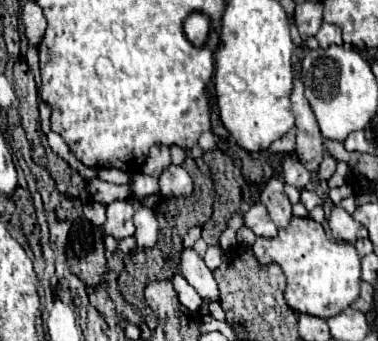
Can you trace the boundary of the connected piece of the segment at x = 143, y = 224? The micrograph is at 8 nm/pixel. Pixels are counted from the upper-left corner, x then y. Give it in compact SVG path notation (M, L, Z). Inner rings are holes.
M138 207L134 213L134 225L136 225L136 241L138 247L152 247L158 239L158 219L152 209Z

